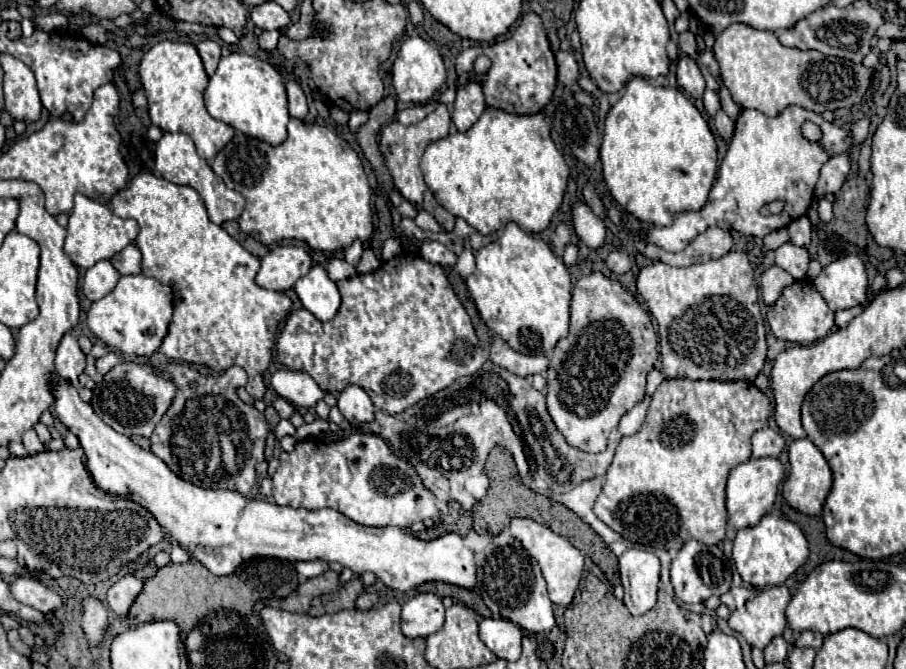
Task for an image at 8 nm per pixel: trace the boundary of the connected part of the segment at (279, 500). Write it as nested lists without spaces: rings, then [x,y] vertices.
[[[353,433],[341,441],[299,441],[295,451],[279,455],[279,467],[273,475],[273,499],[277,505],[303,507],[303,509],[323,509],[331,507],[349,517],[351,521],[367,527],[401,527],[407,529],[415,521],[439,519],[439,509],[435,507],[433,493],[423,485],[413,465],[391,453],[387,443],[373,433]]]

